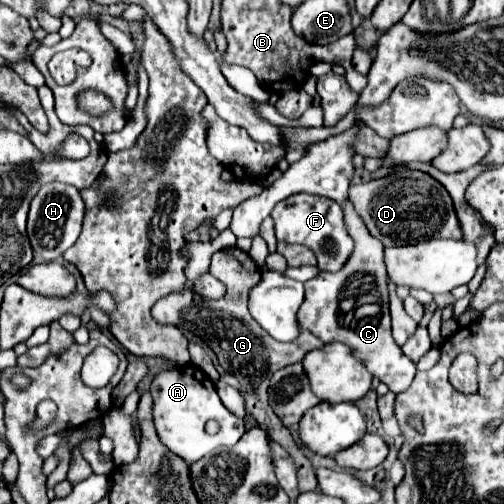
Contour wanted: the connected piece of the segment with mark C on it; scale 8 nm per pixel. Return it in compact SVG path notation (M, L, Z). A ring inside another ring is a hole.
M346 204L346 208L342 210L344 210L346 230L354 240L354 250L338 272L320 272L316 278L304 284L306 298L298 310L298 320L302 328L310 330L324 344L342 342L348 348L352 348L352 354L364 362L368 372L372 372L374 378L384 382L390 388L390 392L398 394L410 386L416 374L416 364L412 364L404 356L404 352L390 334L388 276L384 266L384 246L368 232L360 216L352 210L352 204ZM346 298L356 300L354 310L348 314L340 312L340 302Z

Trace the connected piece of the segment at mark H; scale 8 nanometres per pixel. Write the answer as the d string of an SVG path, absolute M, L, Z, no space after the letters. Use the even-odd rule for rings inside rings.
M64 182L44 184L40 192L34 196L28 212L28 238L34 252L42 256L46 262L60 258L78 240L82 218L84 218L84 200L74 186Z

